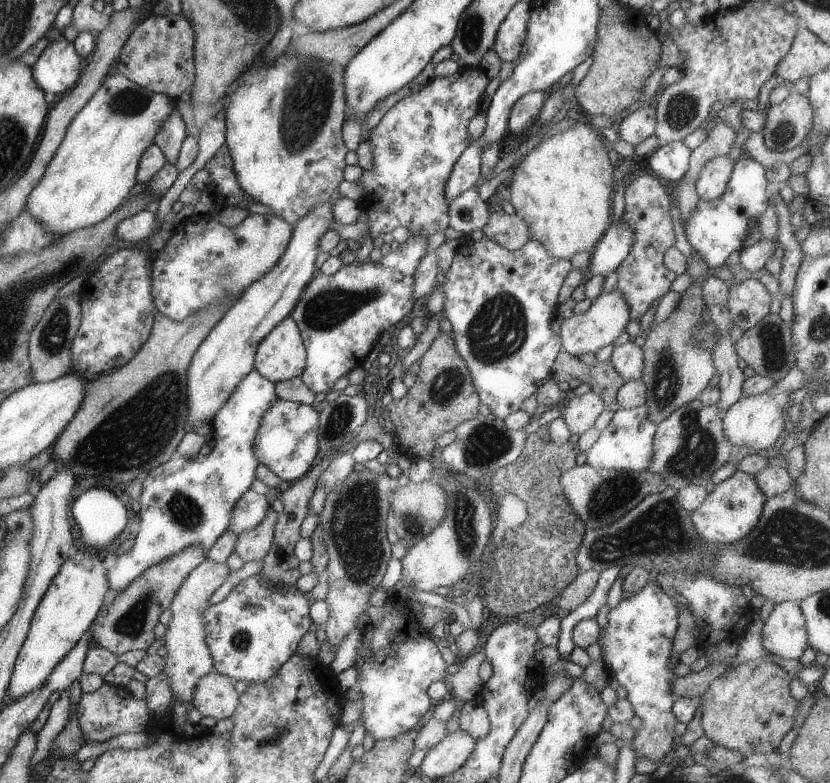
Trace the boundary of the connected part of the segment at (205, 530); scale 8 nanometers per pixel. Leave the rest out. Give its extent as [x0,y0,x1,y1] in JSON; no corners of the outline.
[107,369,278,592]

